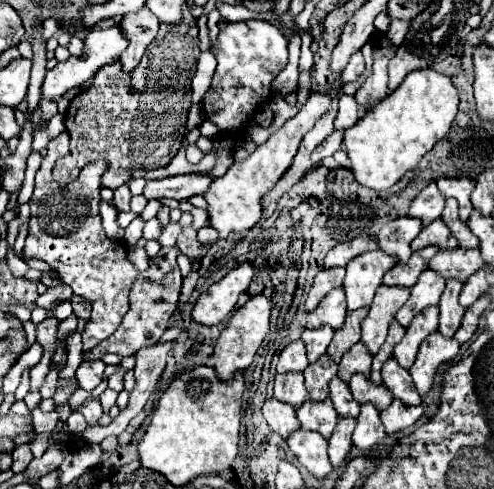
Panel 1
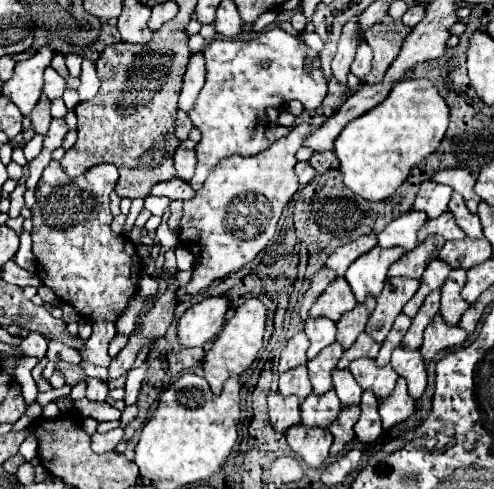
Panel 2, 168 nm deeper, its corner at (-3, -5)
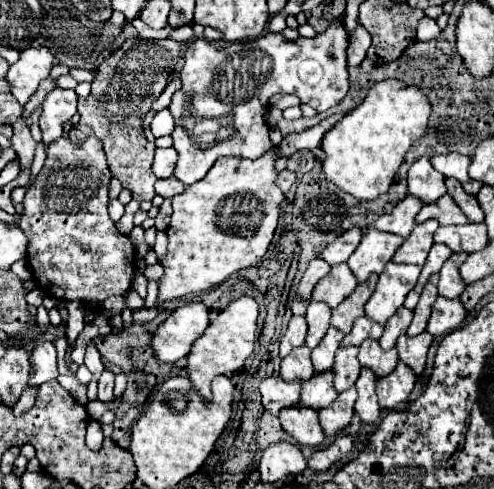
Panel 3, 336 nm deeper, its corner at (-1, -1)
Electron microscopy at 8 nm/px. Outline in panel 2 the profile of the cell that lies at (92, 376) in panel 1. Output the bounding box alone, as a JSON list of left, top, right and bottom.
[56,363,88,387]

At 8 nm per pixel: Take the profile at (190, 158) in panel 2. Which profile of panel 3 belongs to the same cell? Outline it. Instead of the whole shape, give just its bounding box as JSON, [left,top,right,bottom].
[154,147,178,179]

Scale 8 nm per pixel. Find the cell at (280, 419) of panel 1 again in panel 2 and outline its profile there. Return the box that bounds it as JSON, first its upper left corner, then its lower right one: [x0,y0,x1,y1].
[268,395,300,433]

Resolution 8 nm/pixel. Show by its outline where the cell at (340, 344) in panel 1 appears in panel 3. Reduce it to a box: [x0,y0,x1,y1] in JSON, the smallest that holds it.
[330,275,378,333]

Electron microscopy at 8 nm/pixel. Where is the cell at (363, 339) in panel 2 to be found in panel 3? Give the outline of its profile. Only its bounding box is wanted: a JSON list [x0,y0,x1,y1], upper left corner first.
[342,319,384,347]

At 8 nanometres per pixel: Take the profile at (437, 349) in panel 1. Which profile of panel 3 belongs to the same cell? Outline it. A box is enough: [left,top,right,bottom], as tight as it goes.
[426,297,466,337]

